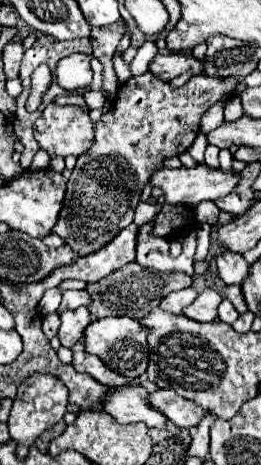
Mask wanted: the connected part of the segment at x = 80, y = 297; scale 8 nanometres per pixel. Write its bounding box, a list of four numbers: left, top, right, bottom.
[58,291,90,313]

